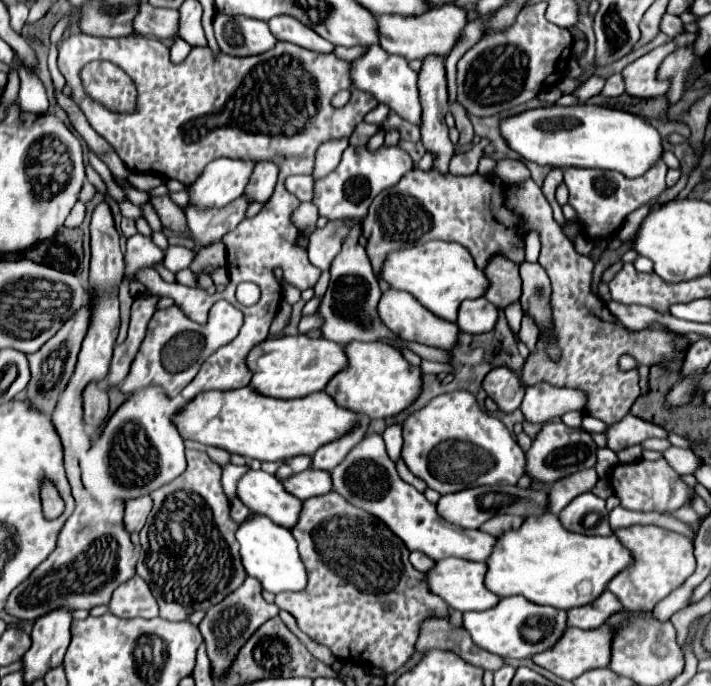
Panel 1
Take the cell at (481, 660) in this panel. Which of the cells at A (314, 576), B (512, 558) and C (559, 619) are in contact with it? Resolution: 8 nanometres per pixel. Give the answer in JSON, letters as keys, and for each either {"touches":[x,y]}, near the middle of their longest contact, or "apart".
{"A":{"touches":[422,624]},"B":"apart","C":{"touches":[481,647]}}

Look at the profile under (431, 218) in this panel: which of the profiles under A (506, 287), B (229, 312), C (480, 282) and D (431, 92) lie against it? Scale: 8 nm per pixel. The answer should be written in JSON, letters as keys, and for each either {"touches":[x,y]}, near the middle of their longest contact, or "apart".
{"A":{"touches":[502,255]},"B":"apart","C":{"touches":[434,239]},"D":{"touches":[440,170]}}

